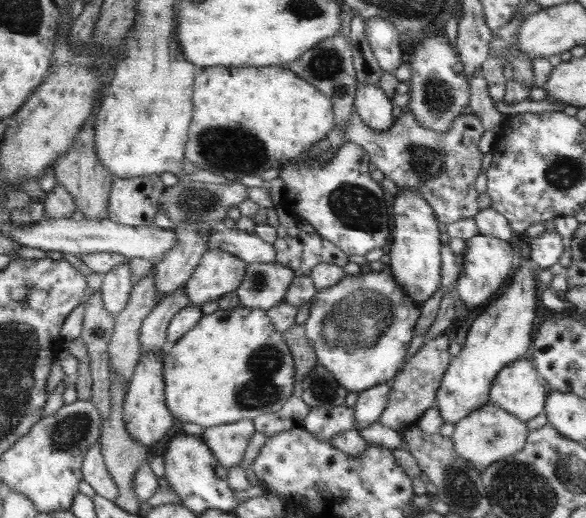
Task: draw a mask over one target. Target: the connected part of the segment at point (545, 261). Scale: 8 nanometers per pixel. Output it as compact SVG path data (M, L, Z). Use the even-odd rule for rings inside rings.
M545 230L537 238L530 240L529 248L528 260L539 270L547 270L561 257L564 246L555 230Z

